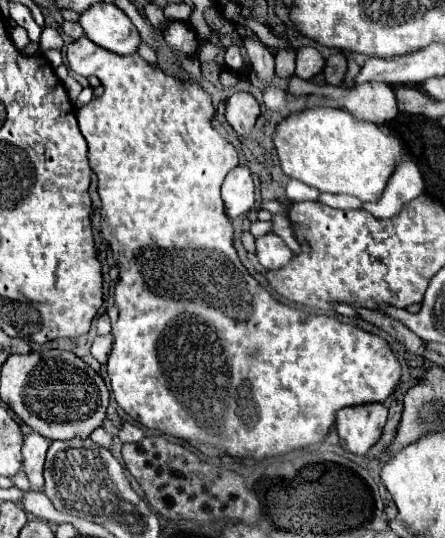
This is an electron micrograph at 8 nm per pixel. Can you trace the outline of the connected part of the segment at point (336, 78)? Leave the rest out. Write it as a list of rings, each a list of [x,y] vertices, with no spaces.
[[[336,52],[336,54],[332,54],[326,60],[324,76],[326,76],[326,82],[334,84],[334,86],[338,86],[340,82],[344,82],[344,76],[346,76],[346,58],[344,58],[342,52]]]

